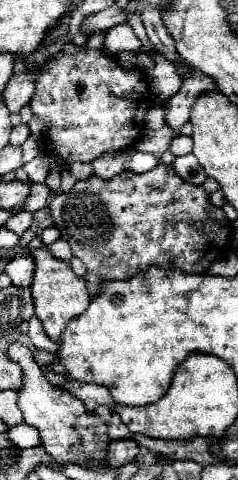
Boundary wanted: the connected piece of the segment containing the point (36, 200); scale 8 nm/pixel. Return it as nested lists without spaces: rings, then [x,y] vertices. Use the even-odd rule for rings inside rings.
[[[34,183],[32,189],[30,189],[30,195],[28,195],[28,205],[26,205],[26,211],[38,211],[38,209],[44,209],[48,205],[48,197],[50,197],[50,189],[46,185],[38,185]]]

